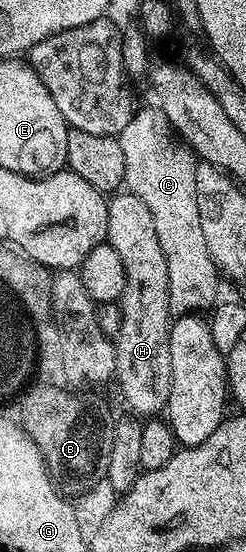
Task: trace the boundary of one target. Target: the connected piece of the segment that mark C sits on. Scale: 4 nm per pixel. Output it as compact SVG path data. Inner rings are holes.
M138 106L131 121L120 133L123 145L123 165L125 166L125 182L128 194L139 197L147 209L151 209L151 221L155 221L155 237L159 237L159 245L163 248L163 257L167 257L167 277L169 278L169 310L174 316L201 313L212 308L218 302L217 279L219 272L211 257L211 249L207 249L207 237L203 237L203 225L199 225L199 205L195 193L195 173L198 160L188 146L175 134L160 106Z

